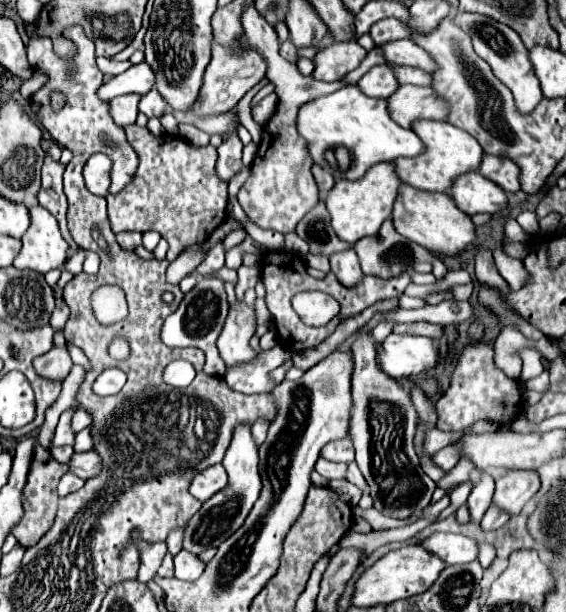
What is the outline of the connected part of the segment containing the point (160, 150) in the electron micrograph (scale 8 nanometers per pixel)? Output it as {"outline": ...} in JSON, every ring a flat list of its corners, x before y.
{"outline":[[128,125,126,127,126,139,132,145,132,149,136,151,136,155,140,155,140,165,138,171,132,179,132,183,128,183,118,195,108,195,108,217,112,223,112,231,114,233,122,233,122,231,150,231,156,229,166,241,168,245,168,253,166,259,174,261,182,251,204,243,208,239,208,235,224,221,226,215,226,205,228,205,228,185,220,183,220,179,216,179,216,159,218,153,212,145,206,147,194,147,192,143,188,143,186,139,182,141,182,137,154,137,146,127,138,127,138,125]]}

